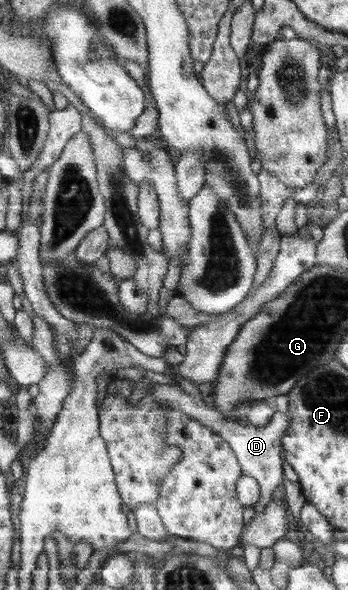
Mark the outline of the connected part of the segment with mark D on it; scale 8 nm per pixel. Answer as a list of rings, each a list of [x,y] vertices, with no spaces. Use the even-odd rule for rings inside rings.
[[[154,383],[150,385],[148,393],[155,396],[155,399],[159,400],[161,404],[167,404],[170,409],[184,412],[192,420],[199,421],[200,424],[210,428],[212,432],[218,434],[224,442],[228,443],[239,464],[241,474],[252,477],[258,483],[259,499],[254,509],[255,513],[260,513],[263,506],[268,504],[271,499],[270,496],[276,490],[276,486],[282,484],[282,460],[279,459],[278,454],[281,446],[280,439],[291,419],[290,413],[275,410],[265,426],[250,424],[242,426],[242,424],[236,423],[230,415],[224,415],[215,408],[210,409],[204,405],[202,400],[188,396],[177,384]]]

